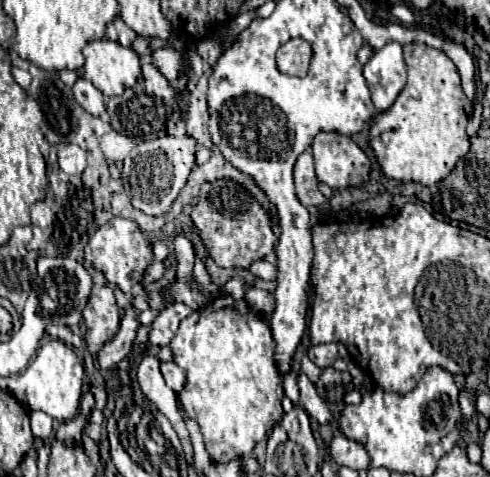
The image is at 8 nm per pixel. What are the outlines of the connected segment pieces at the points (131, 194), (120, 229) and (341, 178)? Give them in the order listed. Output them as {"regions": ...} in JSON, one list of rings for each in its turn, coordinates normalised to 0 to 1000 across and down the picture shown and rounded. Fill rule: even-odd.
{"regions":[[[[335,285],[278,306],[249,348],[249,386],[269,432],[302,453],[339,449],[367,398],[380,390],[384,365],[396,352],[396,319],[400,298],[384,285]]],[[[229,457],[212,474],[196,482],[196,491],[184,499],[176,516],[176,545],[212,570],[216,587],[224,595],[237,595],[249,604],[249,612],[265,612],[278,591],[286,591],[286,579],[294,566],[310,553],[310,520],[286,478],[257,457]]],[[[649,277],[637,298],[645,369],[673,394],[722,394],[755,369],[759,335],[710,285],[690,277]]]]}

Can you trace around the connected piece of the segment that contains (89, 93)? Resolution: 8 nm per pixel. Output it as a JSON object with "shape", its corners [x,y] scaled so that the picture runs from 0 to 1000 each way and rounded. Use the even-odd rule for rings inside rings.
{"shape":[[[159,164],[151,184],[147,184],[155,210],[163,214],[163,222],[188,239],[188,243],[208,243],[216,235],[216,218],[212,218],[212,197],[204,189],[196,189],[188,180],[184,168],[176,164]]]}

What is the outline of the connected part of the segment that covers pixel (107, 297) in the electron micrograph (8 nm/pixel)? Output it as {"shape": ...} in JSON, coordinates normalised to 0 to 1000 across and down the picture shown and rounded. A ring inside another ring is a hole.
{"shape":[[[212,595],[188,621],[188,633],[171,646],[171,675],[176,675],[176,721],[188,742],[200,742],[204,730],[224,717],[241,688],[245,688],[245,658],[233,625],[233,608]]]}

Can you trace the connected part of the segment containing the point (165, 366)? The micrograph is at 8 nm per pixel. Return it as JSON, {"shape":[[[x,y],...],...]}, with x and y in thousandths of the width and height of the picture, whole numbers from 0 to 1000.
{"shape":[[[331,759],[327,776],[331,776],[331,784],[335,784],[339,805],[343,805],[355,822],[371,822],[371,818],[376,818],[380,780],[376,780],[363,763],[355,763],[355,759]]]}

